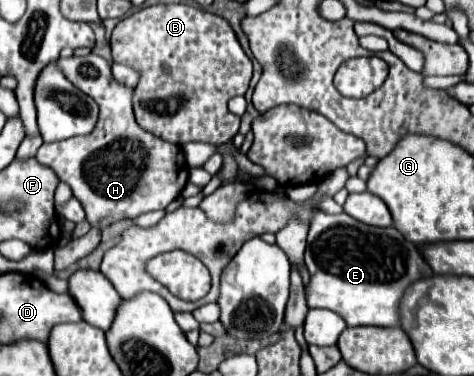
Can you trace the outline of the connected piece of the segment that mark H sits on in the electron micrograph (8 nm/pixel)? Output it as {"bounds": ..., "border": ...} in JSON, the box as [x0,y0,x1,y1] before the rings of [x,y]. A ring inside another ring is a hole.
{"bounds":[36,53,188,271],"border":[[[90,53],[86,57],[60,59],[58,63],[60,63],[60,69],[64,71],[64,75],[70,79],[70,83],[98,103],[100,113],[98,113],[98,131],[92,131],[92,133],[82,135],[82,137],[72,137],[66,141],[42,143],[42,147],[36,153],[38,163],[50,167],[62,183],[70,185],[74,197],[84,207],[86,219],[90,223],[88,235],[84,235],[82,239],[71,239],[64,247],[54,250],[54,269],[56,271],[66,269],[68,265],[72,265],[78,259],[92,253],[96,249],[96,245],[100,243],[102,229],[108,227],[110,223],[114,223],[118,219],[134,219],[134,217],[148,213],[148,211],[166,209],[180,195],[180,191],[184,189],[184,185],[188,181],[188,165],[186,165],[182,149],[178,145],[168,143],[164,139],[158,139],[158,137],[150,135],[148,131],[142,131],[142,127],[138,127],[134,113],[132,113],[132,89],[128,89],[122,83],[116,83],[112,79],[108,61]]]}

